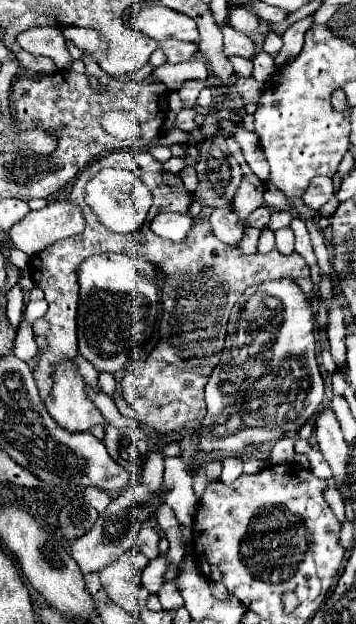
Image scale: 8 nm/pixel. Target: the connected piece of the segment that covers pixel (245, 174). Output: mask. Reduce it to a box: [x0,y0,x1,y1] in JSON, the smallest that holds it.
[230,149,264,221]

